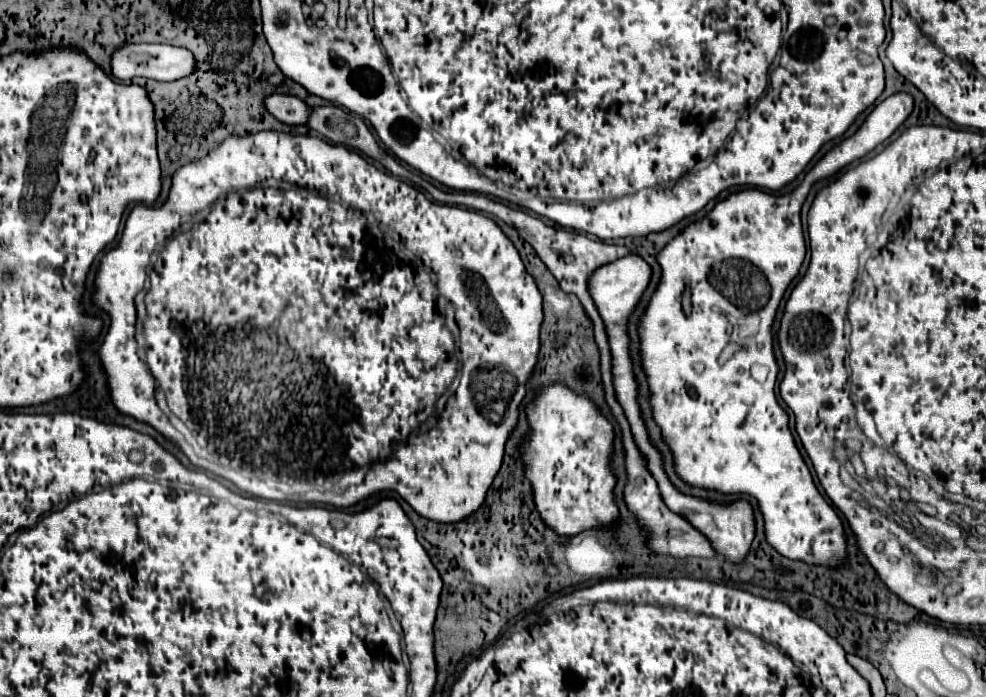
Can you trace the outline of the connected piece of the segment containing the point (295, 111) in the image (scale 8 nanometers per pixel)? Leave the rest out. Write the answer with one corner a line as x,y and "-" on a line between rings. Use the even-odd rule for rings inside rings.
273,93
265,101
267,111
275,115
279,121
287,125
305,125
313,107
309,107
305,101
293,95
283,95
283,93

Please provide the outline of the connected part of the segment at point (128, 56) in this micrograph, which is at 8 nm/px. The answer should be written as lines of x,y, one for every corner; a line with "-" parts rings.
125,45
113,53
111,61
111,73
113,77
127,81
131,77
149,77
155,81
177,81
183,77
189,77
197,71
197,59
195,55
185,47
173,47
173,45

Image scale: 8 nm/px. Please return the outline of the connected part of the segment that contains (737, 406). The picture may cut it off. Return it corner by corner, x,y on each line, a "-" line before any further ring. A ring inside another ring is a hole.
909,93
889,95
867,115
863,125
851,137
835,145
813,165
813,169
805,175
803,183
795,191
787,195
771,195
759,189
737,191
727,199
723,199
721,203
717,203
715,209
705,219
689,225
681,235
677,235
671,243
667,243
667,247
657,255
657,261
661,263
661,269
663,269
663,277
647,307
647,313
641,319
641,355
643,355
645,373
649,377
649,389
653,393
651,395
653,417
661,425
663,437
675,455
675,469
679,477
693,487
719,489
723,493
757,499
761,513
765,517
767,541
771,543
771,547
775,547
781,555
789,559
801,559
805,563
837,567
847,555
841,519
837,517
835,509
823,499
823,495
817,491
813,477
789,431
789,415
785,413
785,409
779,405
775,397
775,379
779,369
773,357
769,327
773,323
775,311
783,299
785,289
795,279
805,259
801,207
815,181
825,179
837,173
839,169
843,169
845,165
849,165
851,161
865,157
879,143
889,139
893,131
909,117
911,111
913,111
913,97
-
755,267
759,267
767,275
767,281
771,285
771,297
767,293
769,291
767,285
763,285
765,283
763,273
757,271
-
735,305
743,313
757,311
765,305
761,309
761,329
757,331
757,335
739,339
737,331
739,331
739,321
743,319
743,313
-
729,345
731,349
735,349
733,355
723,363
719,363
721,353
-
755,363
771,365
771,373
763,383
751,377
751,367

